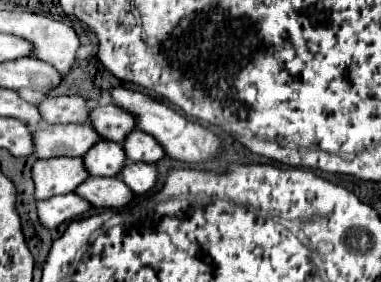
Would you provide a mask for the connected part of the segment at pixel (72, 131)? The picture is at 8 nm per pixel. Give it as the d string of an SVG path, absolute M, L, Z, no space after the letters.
M53 124L33 132L37 158L83 156L101 136L89 124Z

